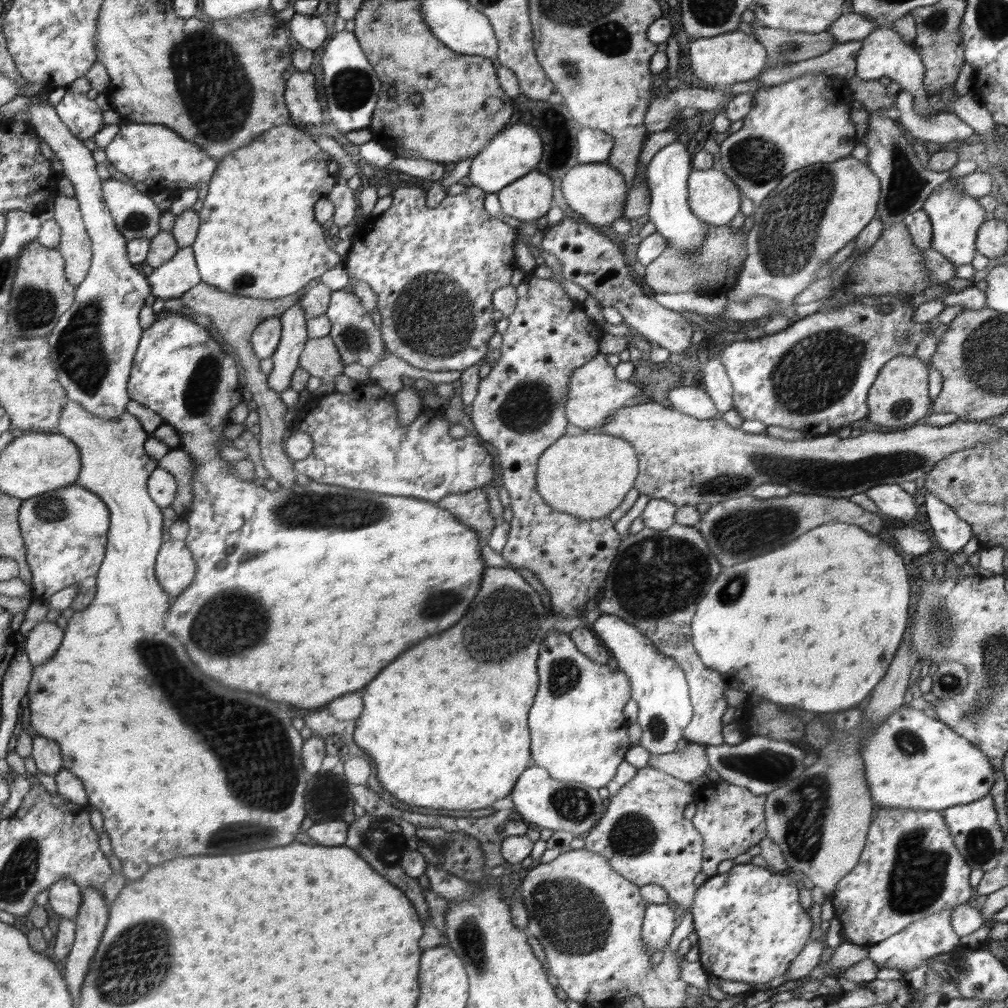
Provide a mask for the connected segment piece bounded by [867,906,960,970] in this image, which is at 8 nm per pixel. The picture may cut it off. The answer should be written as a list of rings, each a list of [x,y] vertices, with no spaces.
[[[953,908],[939,910],[922,920],[913,922],[898,934],[885,938],[878,944],[868,946],[870,960],[875,962],[878,968],[894,968],[894,970],[914,970],[917,966],[922,965],[927,958],[946,952],[954,952],[959,946],[959,936],[954,932],[951,925],[951,914],[955,911]]]

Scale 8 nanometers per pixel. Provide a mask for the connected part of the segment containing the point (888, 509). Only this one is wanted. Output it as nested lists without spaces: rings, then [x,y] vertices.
[[[881,484],[869,488],[866,496],[889,517],[910,522],[916,516],[916,504],[911,494],[904,491],[899,484]]]

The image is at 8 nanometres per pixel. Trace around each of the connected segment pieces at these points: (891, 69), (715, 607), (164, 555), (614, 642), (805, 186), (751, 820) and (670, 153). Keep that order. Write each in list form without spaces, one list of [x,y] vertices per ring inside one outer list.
[[[882,26],[878,30],[870,33],[866,38],[862,40],[862,48],[858,52],[858,56],[855,64],[855,74],[858,75],[862,80],[879,80],[882,76],[886,76],[892,80],[895,80],[902,86],[902,89],[908,90],[912,94],[914,99],[914,110],[918,113],[918,116],[922,118],[930,118],[930,115],[934,115],[934,112],[931,112],[931,101],[929,98],[932,96],[924,87],[923,87],[923,78],[925,77],[925,68],[923,62],[921,61],[921,56],[913,49],[911,44],[906,44],[901,36],[896,32],[890,29],[887,26]]]
[[[832,522],[821,524],[818,528],[802,534],[788,546],[782,546],[778,550],[772,550],[760,558],[752,558],[748,562],[738,563],[734,566],[723,567],[718,578],[715,579],[712,588],[708,589],[706,596],[698,603],[695,616],[691,623],[692,642],[701,662],[704,666],[717,671],[727,682],[728,688],[742,690],[764,696],[770,702],[778,704],[796,704],[802,710],[808,712],[834,712],[834,710],[848,710],[854,708],[870,696],[872,688],[884,678],[888,664],[892,662],[898,644],[902,642],[906,624],[909,624],[908,616],[912,606],[911,575],[904,565],[904,559],[894,548],[885,541],[876,538],[877,535],[868,534],[859,526],[844,524],[844,522]]]
[[[169,539],[157,554],[156,575],[168,593],[176,597],[184,592],[196,574],[196,563],[185,540]]]
[[[601,615],[592,625],[592,630],[616,659],[620,671],[629,678],[631,698],[638,704],[636,722],[642,728],[638,750],[648,754],[668,754],[677,750],[679,740],[683,739],[685,726],[693,715],[688,681],[682,668],[666,655],[659,653],[650,638],[642,636],[640,630],[626,624],[618,616]]]
[[[852,156],[839,159],[828,164],[814,164],[802,170],[794,170],[788,174],[762,204],[756,206],[754,223],[747,233],[746,261],[737,283],[726,294],[734,302],[746,302],[753,296],[775,298],[779,302],[779,312],[793,304],[794,298],[808,284],[816,280],[815,274],[839,250],[850,241],[854,241],[858,233],[874,218],[880,197],[880,182],[869,169],[865,161],[858,161]]]
[[[724,780],[716,782],[713,787],[703,786],[697,791],[694,790],[692,803],[697,809],[691,821],[694,828],[702,835],[701,870],[708,875],[708,878],[717,874],[718,864],[722,860],[733,860],[766,837],[765,802],[765,795],[752,794],[749,789]]]
[[[674,142],[658,150],[645,170],[647,186],[651,195],[650,208],[647,214],[649,221],[655,224],[656,232],[659,232],[667,240],[668,245],[678,247],[685,253],[690,253],[690,256],[701,249],[708,226],[688,206],[687,180],[693,169],[691,158],[692,155],[687,152],[684,144]]]

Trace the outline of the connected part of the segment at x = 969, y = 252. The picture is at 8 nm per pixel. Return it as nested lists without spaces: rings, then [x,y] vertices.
[[[949,179],[928,196],[922,209],[928,213],[932,225],[932,250],[942,254],[954,266],[971,265],[977,254],[975,242],[978,230],[987,221],[986,211],[978,203],[978,199],[960,192],[956,180]]]

